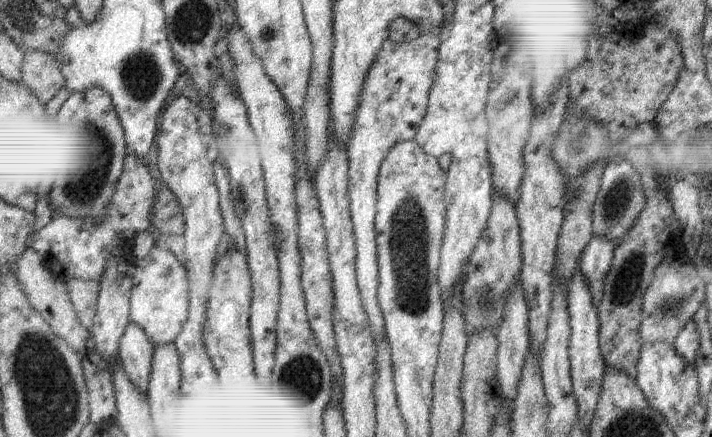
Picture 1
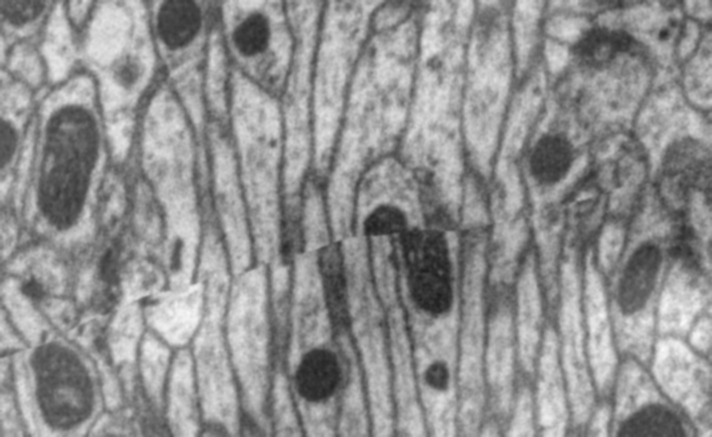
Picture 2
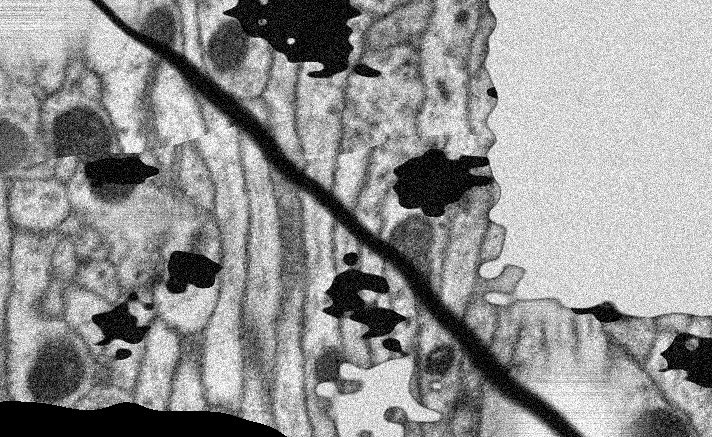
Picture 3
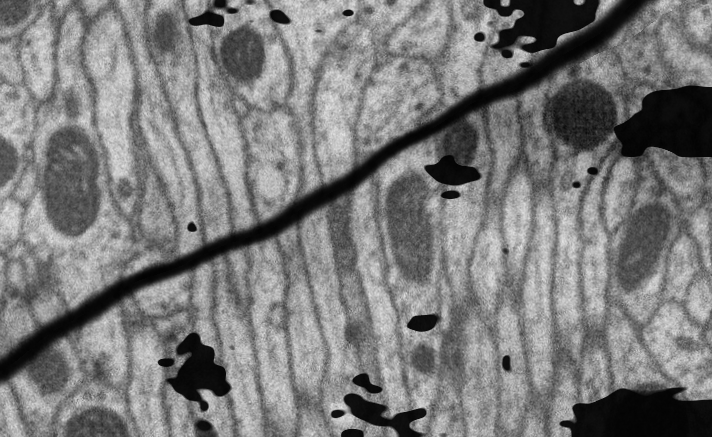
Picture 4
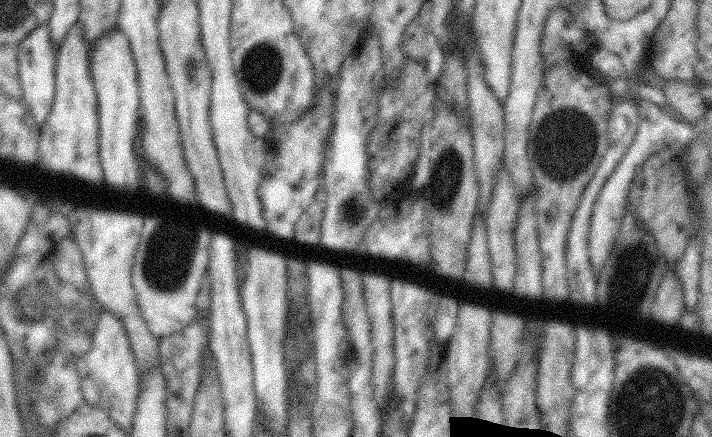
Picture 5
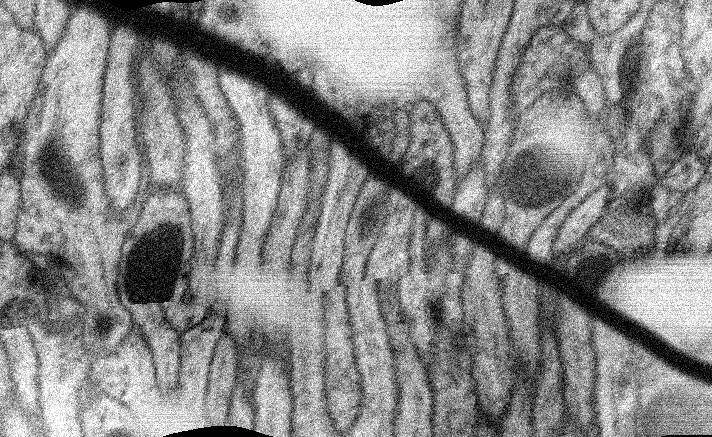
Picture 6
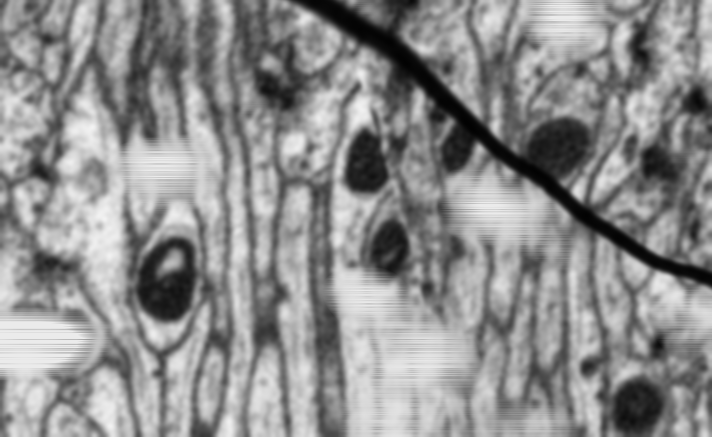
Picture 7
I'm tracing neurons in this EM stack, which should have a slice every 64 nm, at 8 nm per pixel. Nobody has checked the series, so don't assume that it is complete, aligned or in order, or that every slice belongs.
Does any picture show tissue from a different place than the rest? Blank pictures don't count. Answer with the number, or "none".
none

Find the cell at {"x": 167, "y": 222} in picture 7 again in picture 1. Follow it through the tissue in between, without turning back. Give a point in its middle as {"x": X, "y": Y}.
{"x": 160, "y": 298}

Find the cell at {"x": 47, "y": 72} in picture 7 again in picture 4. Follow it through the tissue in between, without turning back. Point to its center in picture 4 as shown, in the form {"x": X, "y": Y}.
{"x": 38, "y": 46}

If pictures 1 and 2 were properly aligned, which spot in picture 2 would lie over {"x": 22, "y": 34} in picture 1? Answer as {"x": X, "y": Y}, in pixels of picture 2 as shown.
{"x": 13, "y": 29}

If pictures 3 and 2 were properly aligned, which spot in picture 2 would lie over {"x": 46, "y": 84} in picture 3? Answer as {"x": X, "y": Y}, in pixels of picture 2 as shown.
{"x": 45, "y": 78}

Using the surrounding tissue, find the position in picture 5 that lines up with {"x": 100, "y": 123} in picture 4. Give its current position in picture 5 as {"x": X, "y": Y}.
{"x": 106, "y": 153}

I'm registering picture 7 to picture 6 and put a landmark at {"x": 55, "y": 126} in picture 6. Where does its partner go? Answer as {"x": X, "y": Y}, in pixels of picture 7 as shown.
{"x": 81, "y": 142}

